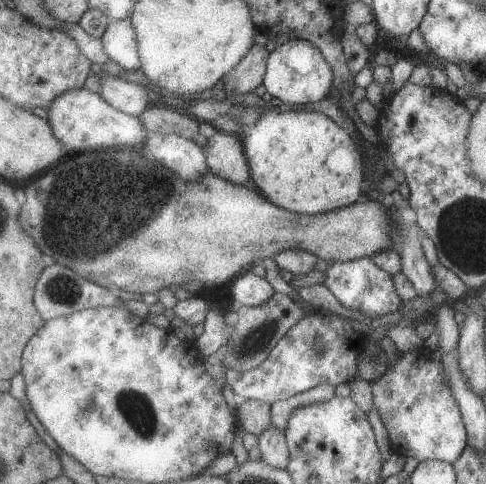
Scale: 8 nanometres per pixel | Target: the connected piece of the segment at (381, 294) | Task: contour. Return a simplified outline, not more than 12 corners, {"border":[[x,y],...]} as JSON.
{"border":[[369,257],[336,261],[323,285],[363,315],[398,311],[391,274]]}

